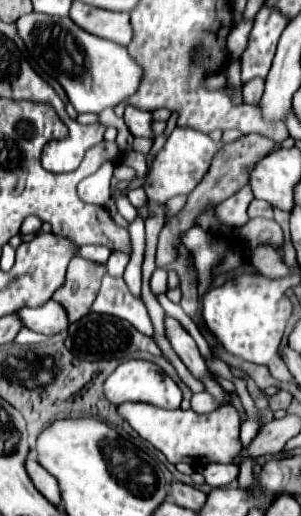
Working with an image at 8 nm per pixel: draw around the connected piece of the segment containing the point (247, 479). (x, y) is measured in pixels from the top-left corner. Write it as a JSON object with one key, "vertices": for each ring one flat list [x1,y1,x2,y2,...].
{"vertices":[[245,459,245,465,239,467,239,487,243,489,251,489,255,485,255,479,253,479,253,459]]}

